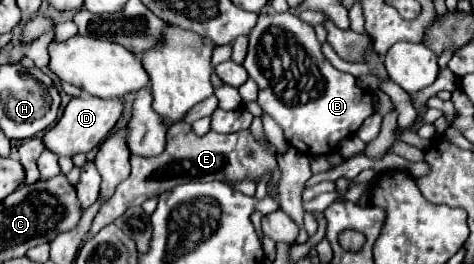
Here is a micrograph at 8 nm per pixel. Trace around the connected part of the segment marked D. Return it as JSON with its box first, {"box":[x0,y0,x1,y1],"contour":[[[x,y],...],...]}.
{"box":[43,96,125,156],"contour":[[[95,96],[71,98],[71,102],[65,106],[59,122],[53,128],[49,128],[47,134],[43,136],[43,142],[49,150],[53,150],[59,156],[73,156],[77,152],[87,154],[89,150],[93,150],[95,146],[99,146],[105,140],[105,136],[111,132],[111,128],[121,118],[123,108],[125,108],[125,98],[111,98],[111,100],[103,100],[103,98],[95,98]]]}

